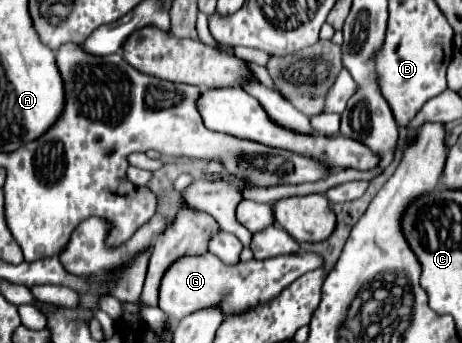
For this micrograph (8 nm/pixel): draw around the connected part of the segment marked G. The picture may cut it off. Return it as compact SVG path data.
M206 253L200 257L182 257L178 259L164 275L160 285L160 309L174 321L182 321L186 315L200 311L202 307L222 307L222 315L242 315L256 305L268 303L284 291L286 285L296 281L300 275L318 269L322 263L320 255L296 253L282 255L272 259L252 259L248 263L226 265L216 255Z

